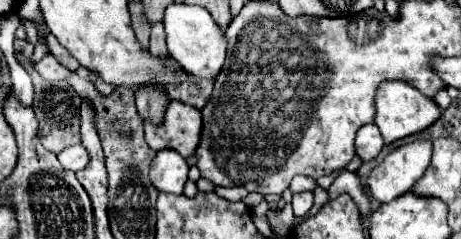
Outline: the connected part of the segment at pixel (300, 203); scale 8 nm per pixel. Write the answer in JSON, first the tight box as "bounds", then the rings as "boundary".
{"bounds":[292,191,314,215],"boundary":[[[304,191],[294,195],[292,199],[292,207],[294,207],[294,215],[306,215],[314,205],[314,193],[312,191]]]}

